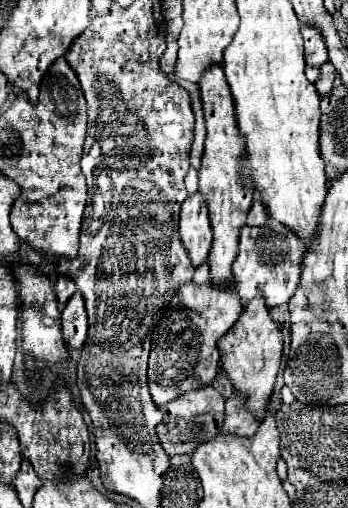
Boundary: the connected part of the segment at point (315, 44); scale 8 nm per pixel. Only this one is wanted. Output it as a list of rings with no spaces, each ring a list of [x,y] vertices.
[[[302,27],[302,37],[304,37],[306,63],[310,67],[322,67],[328,61],[328,51],[320,31],[316,31],[314,27]]]

